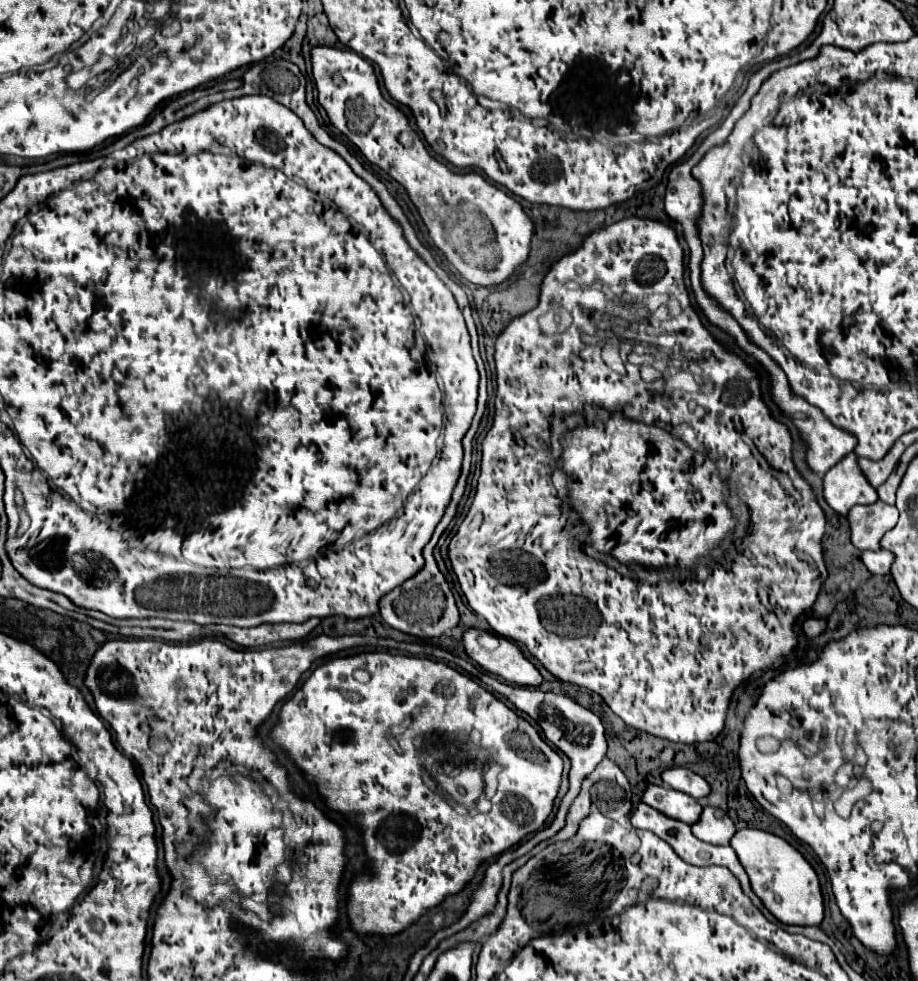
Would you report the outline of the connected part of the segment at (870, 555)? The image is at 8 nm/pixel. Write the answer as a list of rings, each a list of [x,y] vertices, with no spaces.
[[[885,549],[863,551],[861,553],[861,561],[875,575],[889,575],[889,569],[891,569],[891,563],[893,563],[893,555],[889,551],[885,551]]]

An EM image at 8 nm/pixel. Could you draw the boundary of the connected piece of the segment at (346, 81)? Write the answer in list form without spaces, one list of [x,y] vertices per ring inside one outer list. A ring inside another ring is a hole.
[[[317,45],[309,53],[319,103],[327,111],[331,123],[355,143],[373,165],[381,167],[405,187],[429,231],[429,237],[445,259],[473,285],[495,287],[505,283],[519,265],[527,261],[531,251],[533,221],[527,217],[521,203],[489,183],[479,172],[451,171],[446,164],[433,159],[419,135],[411,129],[407,115],[397,105],[383,99],[375,71],[361,55],[327,45]],[[401,135],[409,137],[407,145],[401,143]],[[483,247],[489,247],[489,253]],[[477,257],[483,261],[477,261]]]

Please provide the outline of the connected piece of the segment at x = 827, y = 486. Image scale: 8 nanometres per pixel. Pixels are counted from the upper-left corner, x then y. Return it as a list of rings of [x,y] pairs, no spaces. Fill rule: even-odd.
[[[849,453],[825,473],[823,497],[827,505],[839,515],[847,515],[853,505],[871,505],[877,501],[877,491],[859,471],[855,453]]]

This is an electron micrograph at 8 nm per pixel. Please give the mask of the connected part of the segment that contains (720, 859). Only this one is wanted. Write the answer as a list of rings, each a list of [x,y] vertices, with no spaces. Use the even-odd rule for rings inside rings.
[[[639,803],[639,805],[631,811],[629,821],[631,821],[631,825],[633,825],[635,829],[647,829],[647,831],[655,833],[659,839],[663,839],[665,843],[669,843],[671,849],[673,849],[673,851],[675,851],[683,861],[687,861],[687,863],[691,863],[691,865],[701,865],[701,867],[703,867],[703,865],[723,865],[723,867],[727,867],[727,869],[737,877],[737,881],[739,881],[741,887],[743,887],[743,893],[753,901],[753,905],[755,905],[757,909],[761,909],[769,921],[775,923],[775,917],[771,917],[771,913],[767,913],[767,909],[763,909],[763,903],[761,903],[759,897],[755,897],[755,893],[751,891],[751,885],[749,885],[747,873],[745,873],[743,867],[739,865],[739,859],[735,857],[735,851],[733,851],[729,845],[727,845],[727,847],[717,847],[717,845],[711,845],[711,843],[699,841],[699,839],[691,833],[691,829],[689,829],[687,823],[677,821],[677,819],[671,819],[671,817],[659,813],[657,809],[653,809],[653,807],[645,805],[645,803]]]

